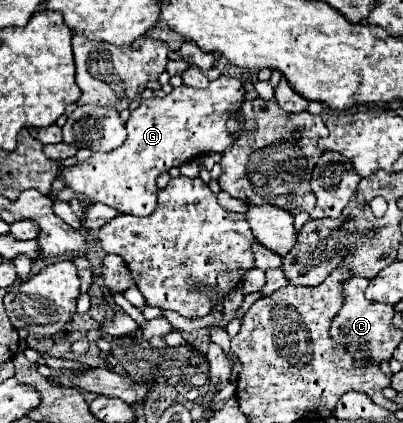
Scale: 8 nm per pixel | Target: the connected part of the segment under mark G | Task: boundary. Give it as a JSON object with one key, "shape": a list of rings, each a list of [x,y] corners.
{"shape":[[[221,74],[203,90],[179,86],[163,98],[143,100],[125,124],[129,134],[119,148],[97,152],[85,162],[63,168],[61,178],[67,188],[91,202],[103,202],[133,216],[149,216],[157,206],[155,180],[161,172],[207,152],[223,152],[233,144],[235,136],[225,130],[225,122],[239,112],[243,96],[241,80]]]}

